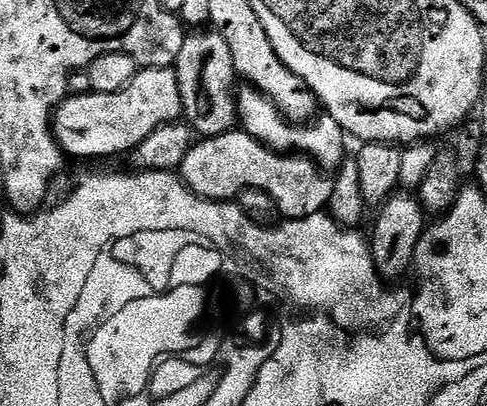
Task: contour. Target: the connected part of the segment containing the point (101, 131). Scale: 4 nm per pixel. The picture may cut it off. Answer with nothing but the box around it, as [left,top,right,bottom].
[53,65,184,159]

